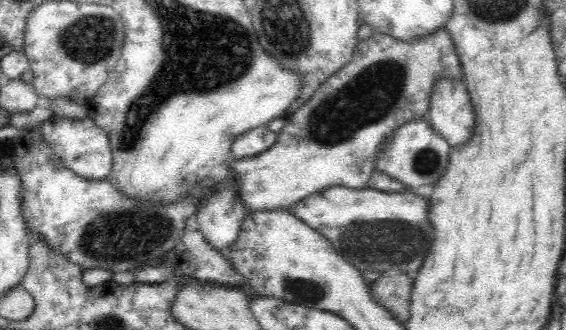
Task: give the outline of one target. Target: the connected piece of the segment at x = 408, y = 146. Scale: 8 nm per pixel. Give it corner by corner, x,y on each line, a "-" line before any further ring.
427,120
408,122
393,134
387,148
377,154
377,169
400,182
404,188
434,186
448,168
450,151
446,140
431,128

